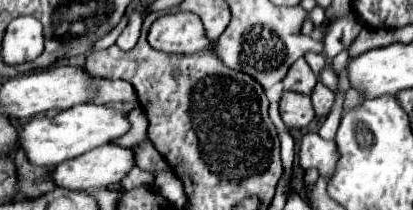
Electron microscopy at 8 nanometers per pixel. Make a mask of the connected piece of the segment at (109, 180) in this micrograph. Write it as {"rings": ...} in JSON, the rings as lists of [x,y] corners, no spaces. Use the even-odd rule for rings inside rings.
{"rings":[[[102,145],[82,157],[60,163],[54,181],[66,189],[92,189],[120,183],[134,167],[134,151],[122,145]]]}

